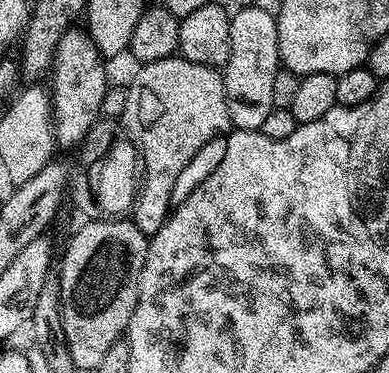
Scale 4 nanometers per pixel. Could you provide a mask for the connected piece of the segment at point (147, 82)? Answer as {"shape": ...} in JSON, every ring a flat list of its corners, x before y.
{"shape":[[180,55,148,61,128,85,127,106,120,118,140,154,140,184,132,206,132,220,141,233,160,231,172,212,172,187,180,171,209,140,231,132,223,74,192,63]]}

